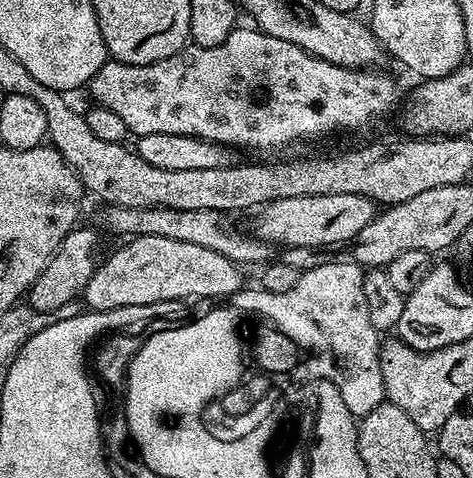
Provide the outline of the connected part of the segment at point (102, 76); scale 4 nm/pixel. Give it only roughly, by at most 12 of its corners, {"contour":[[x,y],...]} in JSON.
{"contour":[[254,26],[88,93],[127,133],[270,152],[399,107]]}

